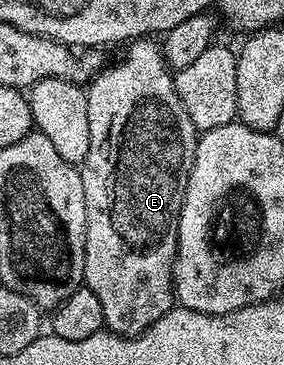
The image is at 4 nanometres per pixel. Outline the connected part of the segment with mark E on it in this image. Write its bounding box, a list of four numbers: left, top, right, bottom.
[79,37,199,336]

